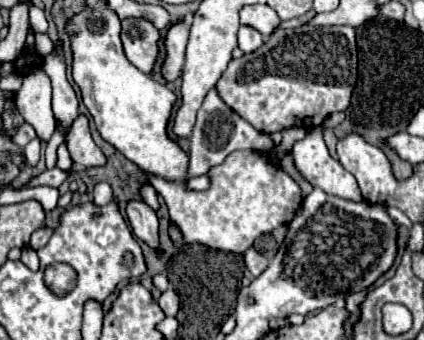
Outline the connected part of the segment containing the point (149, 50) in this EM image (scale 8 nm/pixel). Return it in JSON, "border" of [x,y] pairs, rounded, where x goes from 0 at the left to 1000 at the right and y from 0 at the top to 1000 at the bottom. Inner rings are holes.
{"border":[[[335,53],[288,59],[288,129],[297,171],[344,218],[354,218],[363,194],[373,159],[373,118],[377,94],[349,59]]]}

